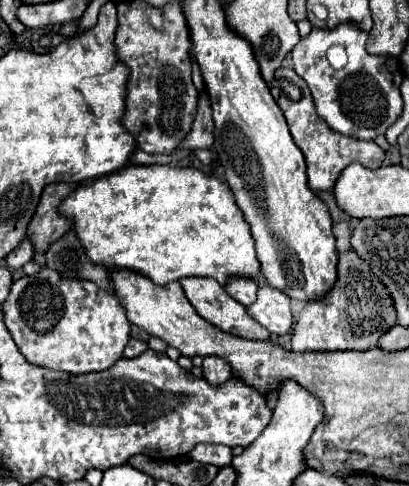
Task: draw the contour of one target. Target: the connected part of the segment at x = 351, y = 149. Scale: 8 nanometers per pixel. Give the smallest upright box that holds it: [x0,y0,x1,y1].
[270,68,384,192]

